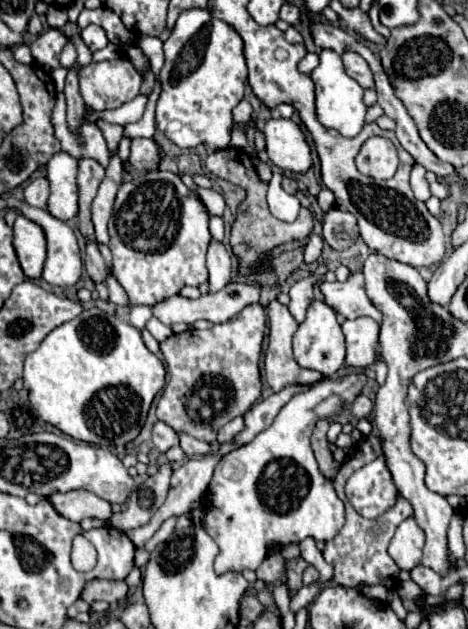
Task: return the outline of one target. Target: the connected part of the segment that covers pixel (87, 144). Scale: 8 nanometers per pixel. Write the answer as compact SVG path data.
M64 94L56 96L56 106L52 110L52 126L54 126L54 136L60 140L64 152L72 154L74 158L94 158L104 168L108 166L106 140L94 122L88 122L86 118L82 118L76 132L68 128Z

